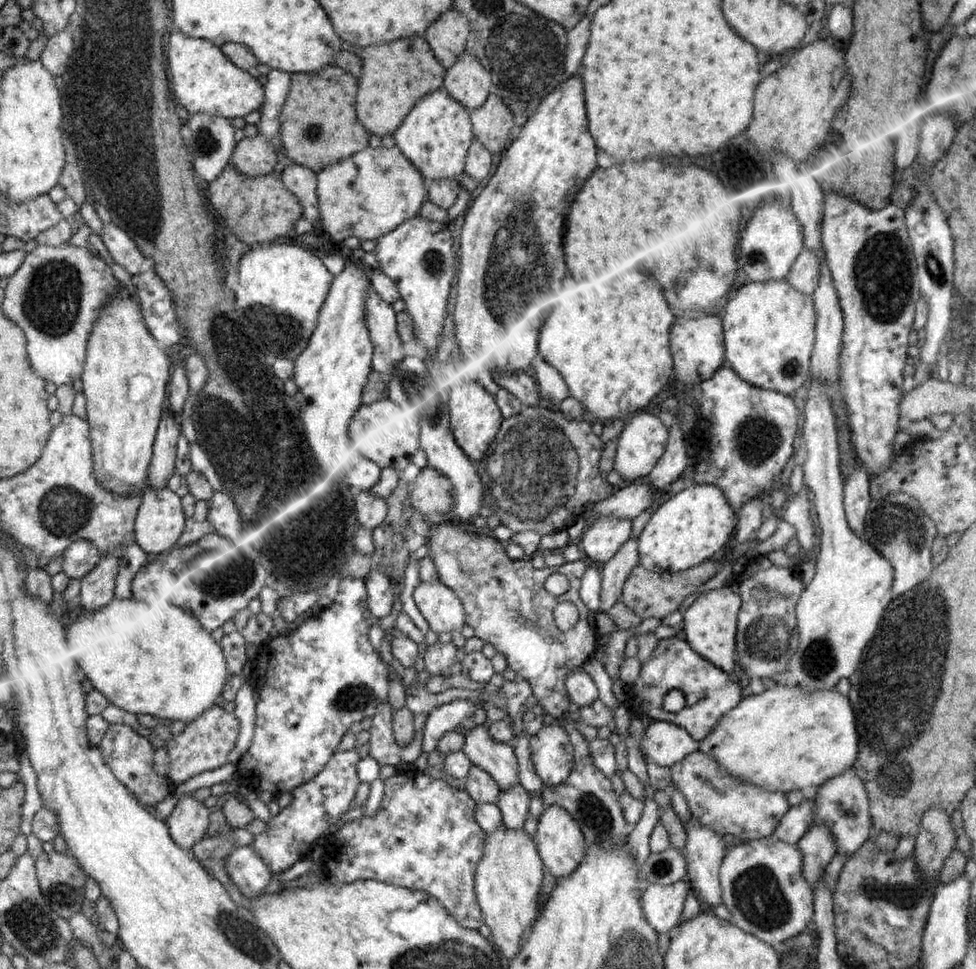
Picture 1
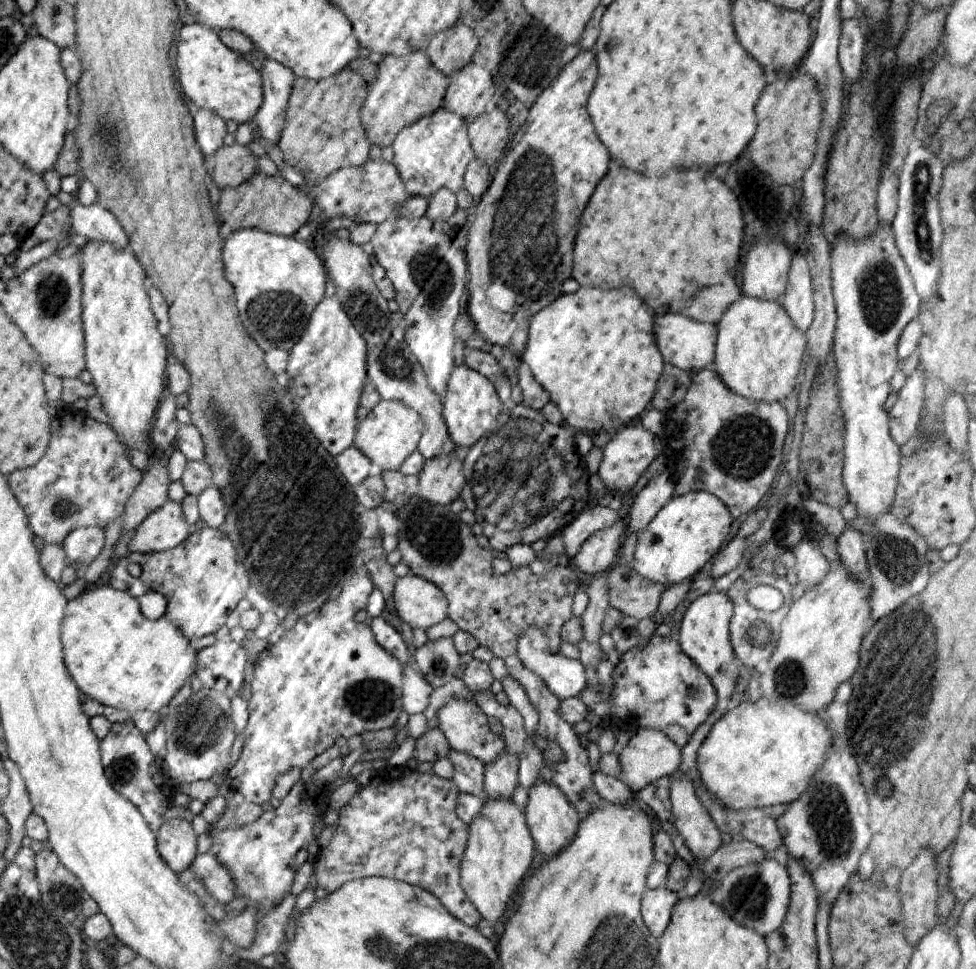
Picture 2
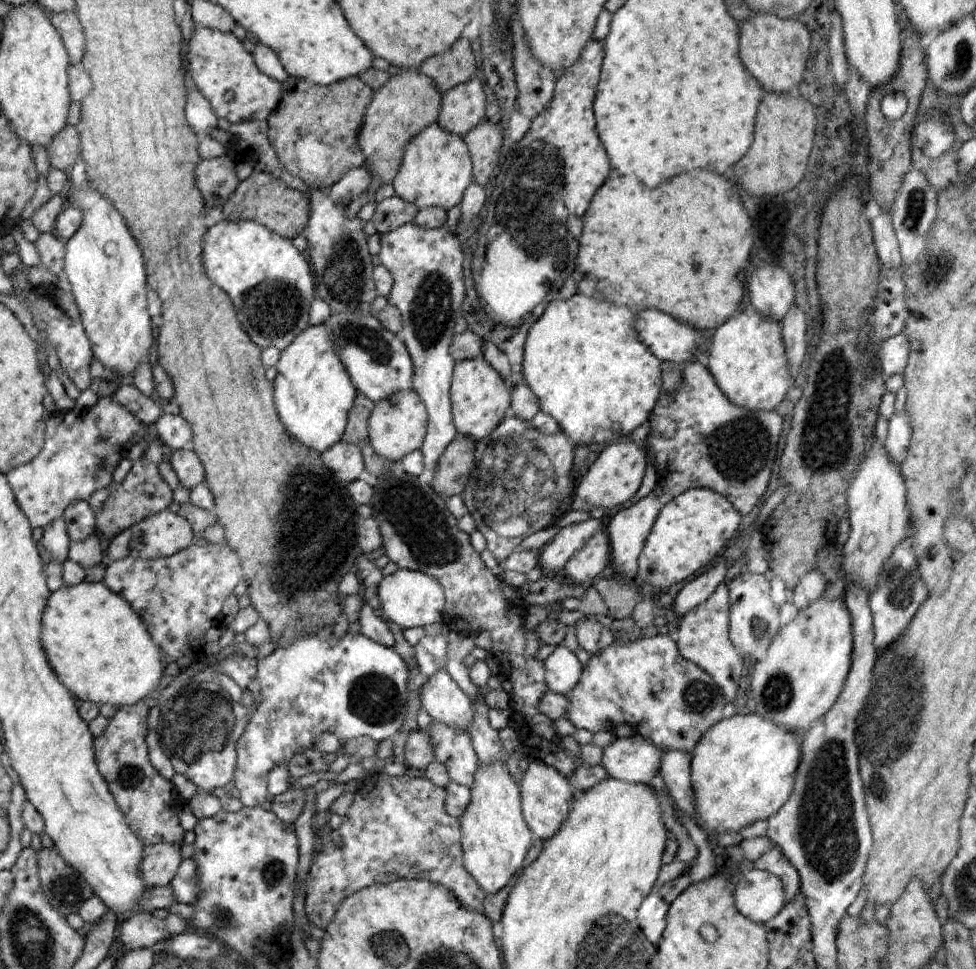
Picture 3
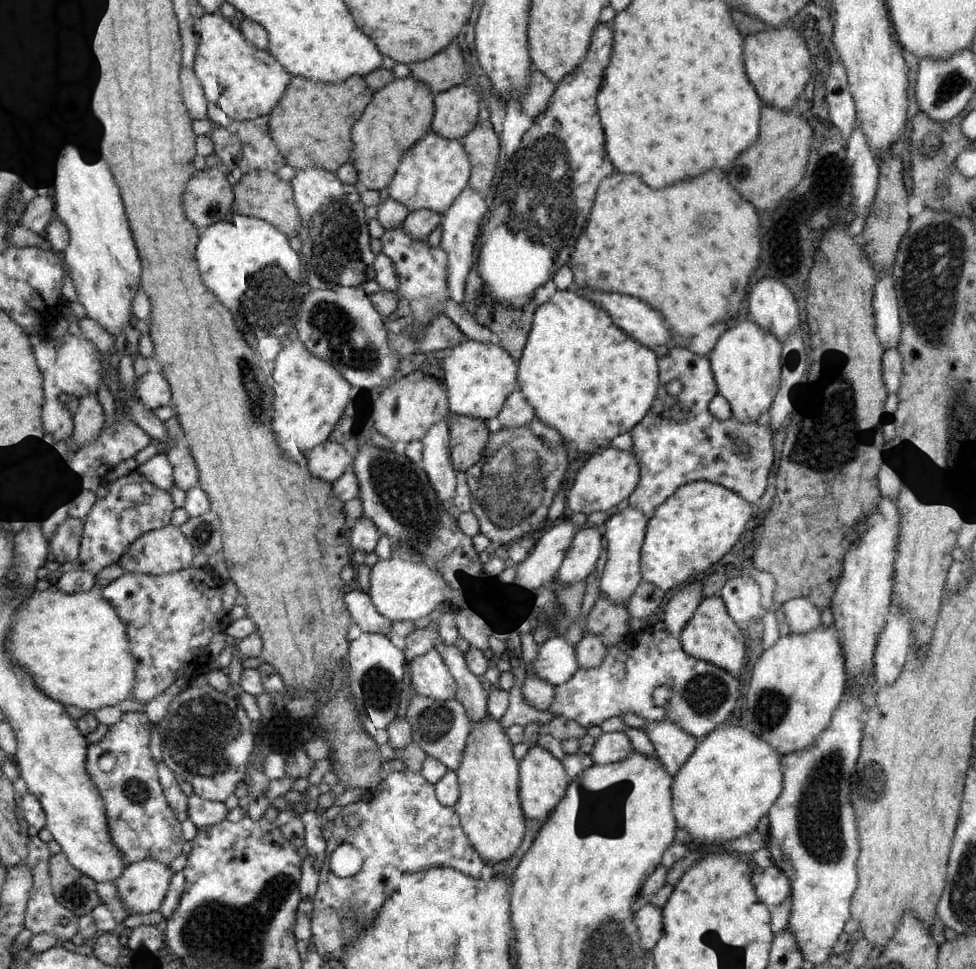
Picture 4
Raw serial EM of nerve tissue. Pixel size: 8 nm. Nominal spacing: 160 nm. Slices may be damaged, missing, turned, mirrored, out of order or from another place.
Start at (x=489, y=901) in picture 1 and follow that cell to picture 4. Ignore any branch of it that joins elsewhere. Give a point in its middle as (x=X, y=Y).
(x=489, y=806)

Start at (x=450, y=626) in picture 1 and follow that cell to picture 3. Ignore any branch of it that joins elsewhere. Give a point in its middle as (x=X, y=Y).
(x=410, y=599)

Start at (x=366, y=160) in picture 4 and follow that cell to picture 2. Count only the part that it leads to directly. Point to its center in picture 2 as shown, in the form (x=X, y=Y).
(x=409, y=88)

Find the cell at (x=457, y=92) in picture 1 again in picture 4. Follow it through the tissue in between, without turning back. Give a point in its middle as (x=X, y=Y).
(x=456, y=110)

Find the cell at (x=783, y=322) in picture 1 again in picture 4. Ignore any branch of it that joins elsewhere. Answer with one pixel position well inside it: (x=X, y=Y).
(x=747, y=362)

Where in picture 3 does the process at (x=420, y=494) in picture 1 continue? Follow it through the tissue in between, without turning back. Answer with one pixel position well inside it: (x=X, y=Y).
(x=454, y=470)

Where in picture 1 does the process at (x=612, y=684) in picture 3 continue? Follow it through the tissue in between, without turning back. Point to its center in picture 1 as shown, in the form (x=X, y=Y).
(x=710, y=693)

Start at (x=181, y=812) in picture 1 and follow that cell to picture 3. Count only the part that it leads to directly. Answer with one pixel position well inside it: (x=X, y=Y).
(x=161, y=862)

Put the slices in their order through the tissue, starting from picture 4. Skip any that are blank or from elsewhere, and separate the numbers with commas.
4, 3, 2, 1

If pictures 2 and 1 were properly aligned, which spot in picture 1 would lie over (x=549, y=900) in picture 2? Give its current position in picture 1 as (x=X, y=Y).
(x=553, y=898)

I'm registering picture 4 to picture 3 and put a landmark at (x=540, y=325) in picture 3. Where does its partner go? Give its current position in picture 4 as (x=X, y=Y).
(x=538, y=318)

